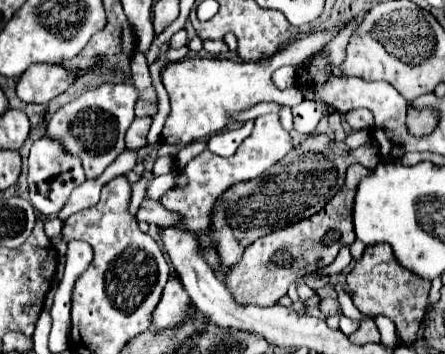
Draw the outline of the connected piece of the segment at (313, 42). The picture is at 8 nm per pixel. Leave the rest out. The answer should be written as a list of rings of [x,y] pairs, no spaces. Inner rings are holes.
[[[337,25],[335,31],[321,31],[321,33],[309,33],[297,41],[293,41],[291,45],[287,45],[285,49],[281,49],[279,53],[275,53],[275,57],[267,59],[267,61],[255,61],[255,63],[245,63],[245,61],[229,61],[229,59],[211,59],[211,57],[187,57],[183,61],[175,61],[171,65],[167,65],[163,69],[163,85],[169,93],[169,99],[171,99],[171,113],[163,125],[163,141],[165,143],[173,143],[173,145],[187,145],[187,143],[193,143],[197,139],[209,139],[211,135],[223,131],[227,125],[231,123],[237,123],[233,119],[235,113],[239,111],[247,111],[251,109],[253,105],[261,103],[261,101],[275,101],[279,105],[285,105],[285,107],[295,107],[303,101],[303,95],[296,87],[291,87],[286,90],[279,90],[273,81],[271,81],[271,75],[273,71],[277,71],[279,67],[283,65],[299,65],[303,63],[307,57],[311,57],[315,51],[319,51],[323,47],[323,43],[329,43],[339,31],[343,29],[343,25]]]

